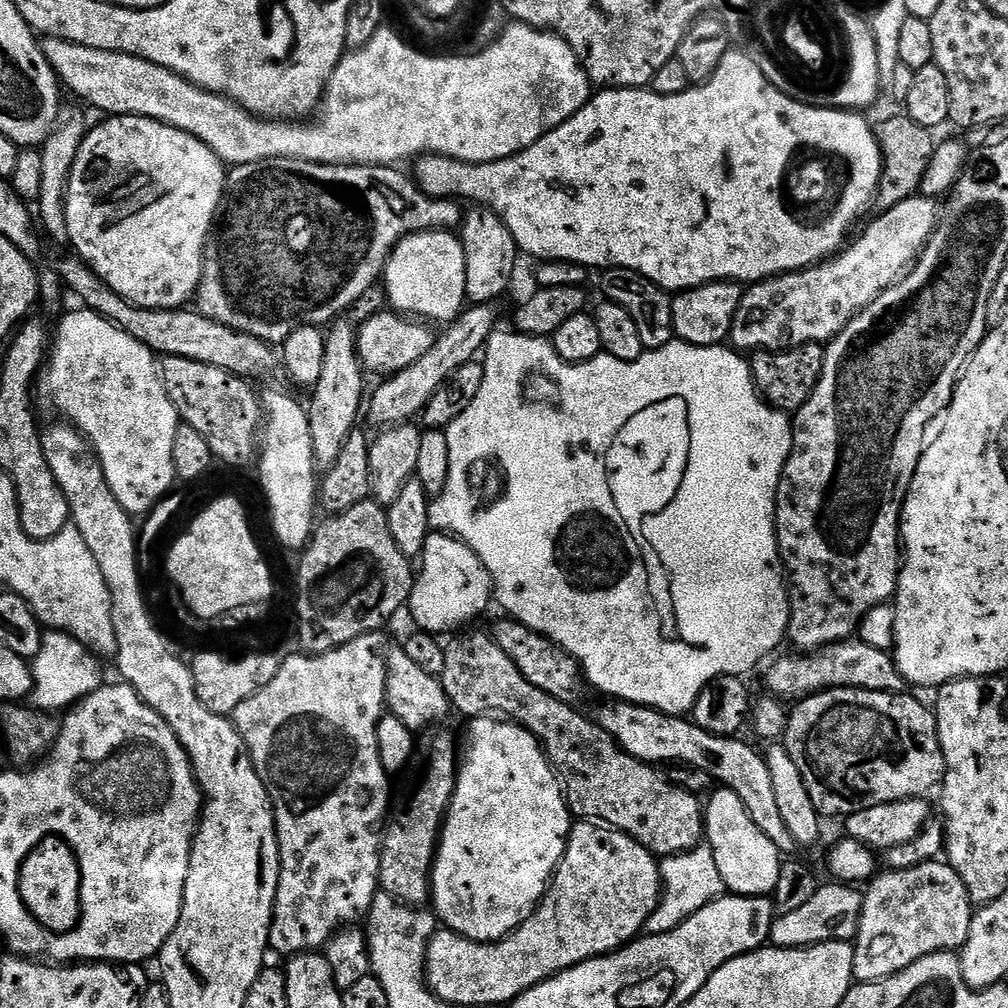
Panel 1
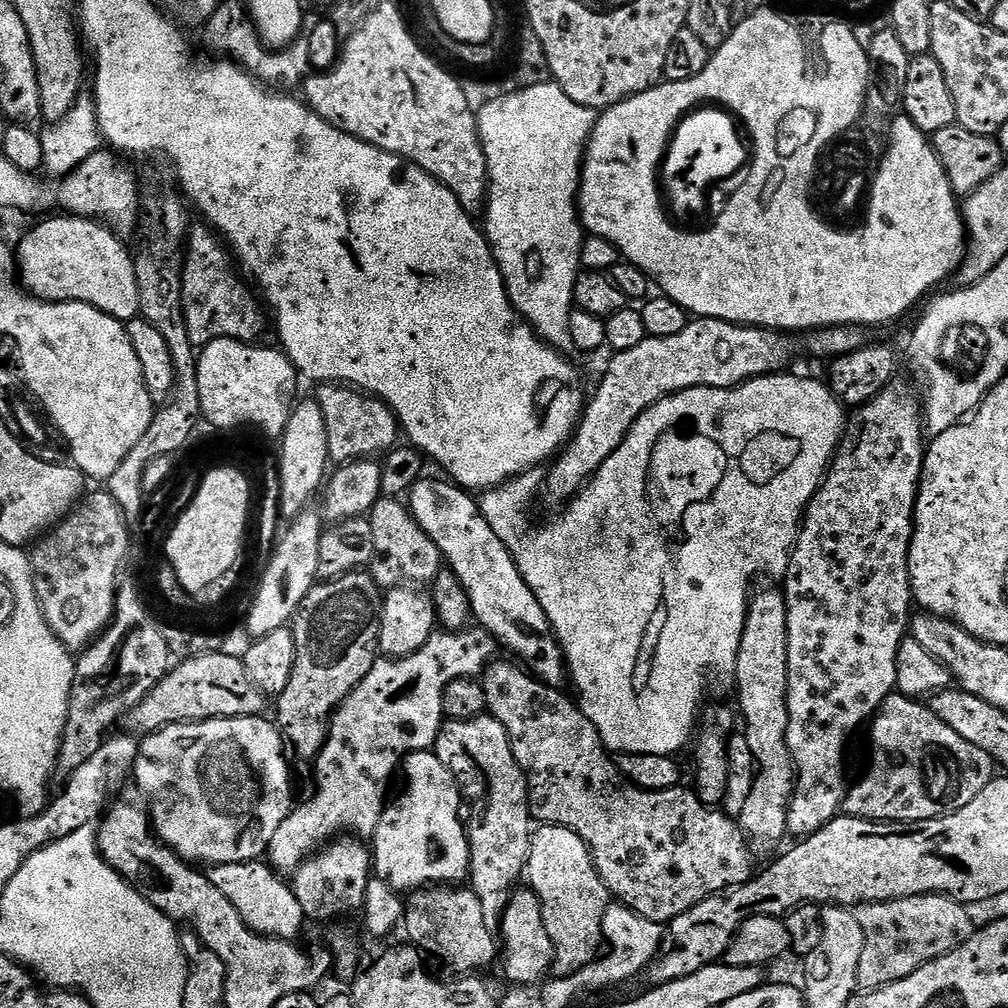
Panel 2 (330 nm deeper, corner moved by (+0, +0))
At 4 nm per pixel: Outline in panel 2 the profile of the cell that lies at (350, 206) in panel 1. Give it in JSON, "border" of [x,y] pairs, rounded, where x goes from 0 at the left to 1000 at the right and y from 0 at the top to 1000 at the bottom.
{"border":[[[205,224],[197,225],[189,227],[185,239],[185,249],[181,254],[179,272],[183,318],[185,327],[188,331],[188,339],[201,343],[213,337],[253,338],[255,336],[253,333],[262,325],[263,307],[256,301],[253,293],[250,295],[238,283],[231,259],[222,258],[224,246],[218,235]]]}

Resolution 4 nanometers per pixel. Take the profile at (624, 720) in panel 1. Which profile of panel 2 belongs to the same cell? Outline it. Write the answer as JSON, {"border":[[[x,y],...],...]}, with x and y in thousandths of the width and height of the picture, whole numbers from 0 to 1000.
{"border":[[[419,474],[411,481],[408,488],[404,489],[403,499],[409,506],[410,514],[419,522],[419,526],[429,535],[431,542],[435,542],[439,559],[443,566],[451,571],[456,578],[456,583],[462,589],[466,611],[475,622],[485,627],[497,644],[505,643],[512,651],[521,655],[523,666],[531,671],[538,679],[545,681],[559,680],[562,675],[562,660],[557,640],[551,630],[546,629],[546,620],[534,593],[522,581],[518,569],[512,561],[512,555],[506,550],[506,546],[490,530],[486,518],[478,510],[473,493],[467,487],[461,486],[454,480],[443,475],[425,476]]]}

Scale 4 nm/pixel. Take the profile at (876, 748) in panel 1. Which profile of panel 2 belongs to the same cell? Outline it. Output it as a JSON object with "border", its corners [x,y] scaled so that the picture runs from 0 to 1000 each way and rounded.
{"border":[[[892,688],[880,690],[869,709],[864,711],[864,718],[861,754],[869,766],[859,767],[850,778],[848,775],[842,781],[837,792],[836,809],[870,815],[926,813],[954,804],[954,800],[970,792],[970,788],[974,788],[974,784],[978,784],[978,780],[986,773],[986,755],[982,748],[958,736],[954,728],[946,728],[946,724],[942,724],[942,720],[938,720],[938,716],[935,716],[935,712],[928,710],[924,701],[912,693]]]}

